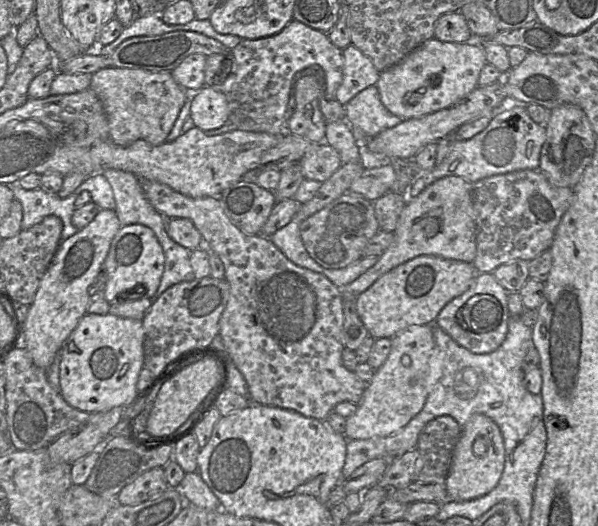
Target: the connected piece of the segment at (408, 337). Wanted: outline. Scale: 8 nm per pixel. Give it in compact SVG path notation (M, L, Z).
M411 326L391 338L391 350L384 364L375 371L370 385L364 389L356 412L346 418L347 440L387 437L402 430L423 408L427 399L428 362L434 348L433 326Z

